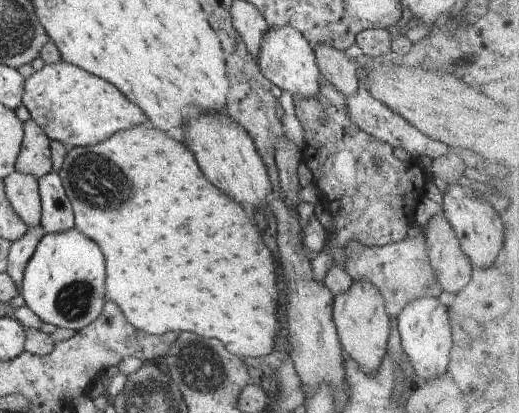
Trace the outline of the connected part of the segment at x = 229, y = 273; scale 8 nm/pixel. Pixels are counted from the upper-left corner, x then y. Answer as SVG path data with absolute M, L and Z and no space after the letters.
M133 127L127 131L118 131L97 143L94 146L75 146L68 150L61 171L58 171L67 197L71 200L75 228L79 229L83 235L93 239L99 249L103 251L106 261L106 297L113 301L125 315L125 319L137 330L146 332L149 335L163 335L169 332L185 331L196 333L205 339L219 339L227 348L229 353L233 353L240 358L258 358L269 355L275 349L277 333L279 333L280 321L277 317L279 306L284 301L284 292L278 288L277 277L275 277L275 263L273 253L261 241L259 229L255 227L255 222L249 223L243 205L237 205L233 199L225 197L217 187L213 187L201 169L197 167L197 161L193 153L161 129L151 129L145 127Z

